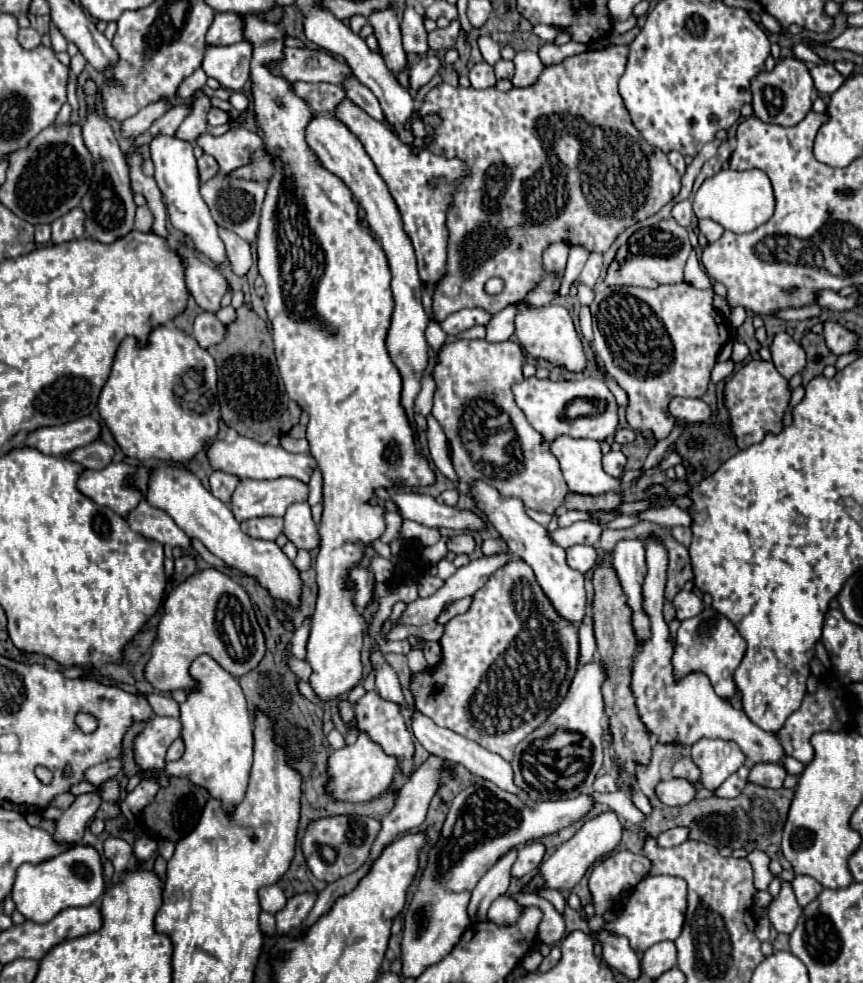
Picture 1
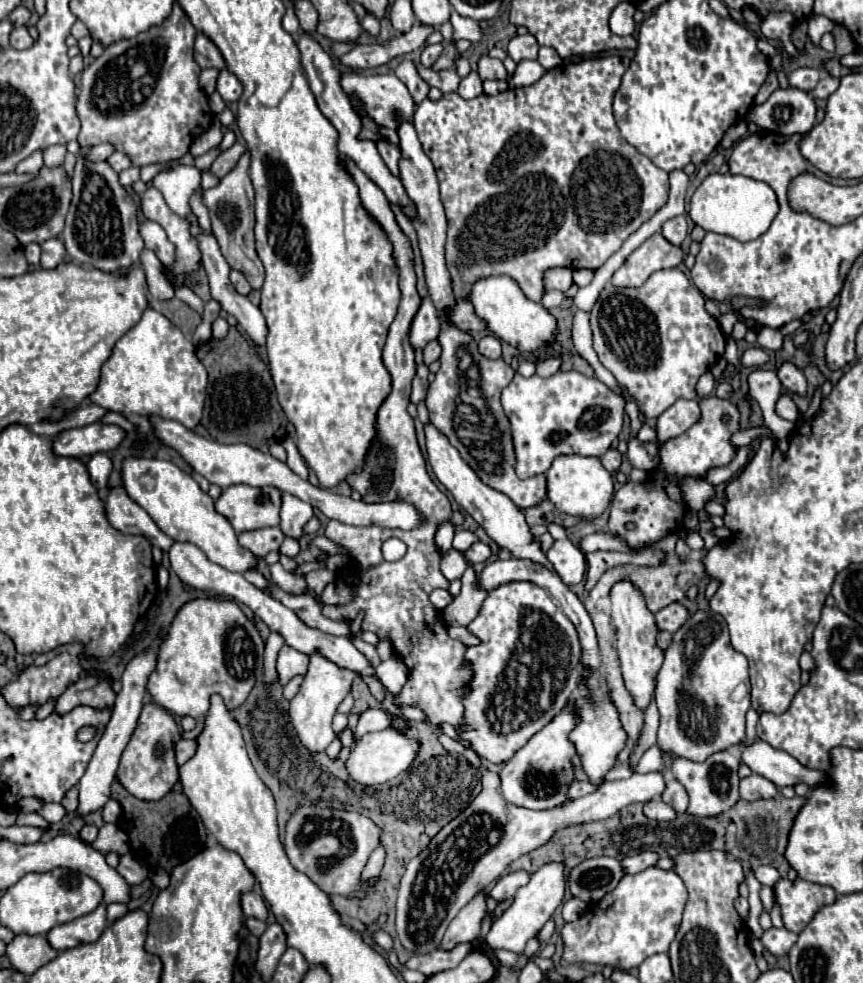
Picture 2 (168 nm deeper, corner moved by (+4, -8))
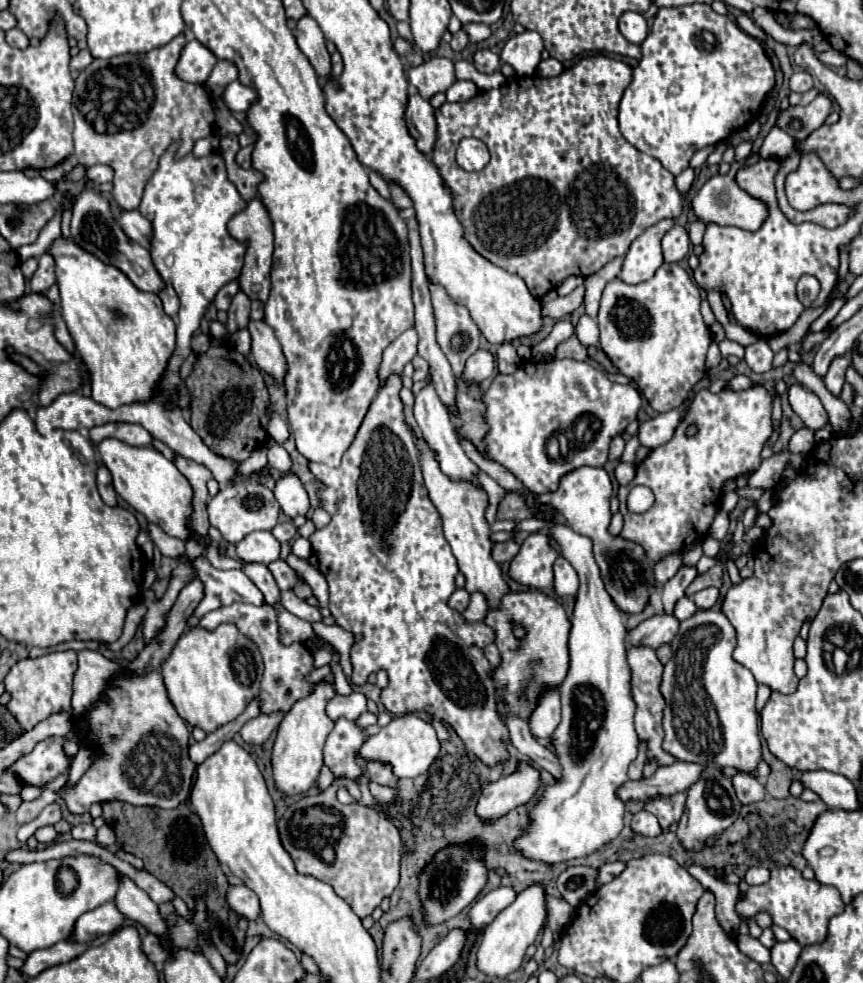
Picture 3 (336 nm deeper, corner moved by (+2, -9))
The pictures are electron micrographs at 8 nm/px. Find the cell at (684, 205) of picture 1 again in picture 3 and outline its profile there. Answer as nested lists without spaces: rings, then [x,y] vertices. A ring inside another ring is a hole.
[[[674,226],[664,238],[662,238],[662,252],[664,252],[664,262],[680,262],[690,250],[690,240],[688,232],[682,226]]]

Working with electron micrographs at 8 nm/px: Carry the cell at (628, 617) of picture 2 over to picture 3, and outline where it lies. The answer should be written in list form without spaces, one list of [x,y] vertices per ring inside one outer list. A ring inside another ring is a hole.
[[[628,648],[628,664],[632,668],[632,696],[636,698],[636,734],[638,740],[646,742],[646,754],[648,758],[656,760],[658,766],[668,766],[674,764],[676,758],[668,752],[662,750],[662,740],[664,740],[664,728],[662,728],[662,712],[666,708],[664,696],[660,694],[660,682],[662,682],[662,664],[656,658],[654,650],[648,648]]]

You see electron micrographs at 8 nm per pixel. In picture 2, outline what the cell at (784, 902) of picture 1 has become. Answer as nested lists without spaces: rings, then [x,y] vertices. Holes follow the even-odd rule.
[[[772,927],[768,931],[764,931],[764,935],[760,937],[762,945],[776,957],[786,955],[790,951],[790,945],[794,945],[794,941],[798,939],[798,935],[794,931],[788,931],[786,927]]]

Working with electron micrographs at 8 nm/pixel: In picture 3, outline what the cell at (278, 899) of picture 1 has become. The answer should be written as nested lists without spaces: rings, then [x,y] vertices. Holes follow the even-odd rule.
[[[244,884],[232,886],[232,888],[228,890],[228,894],[226,894],[226,902],[228,902],[228,906],[230,906],[236,914],[244,916],[246,920],[254,920],[254,918],[260,916],[258,898],[256,898],[256,894],[252,894],[252,890],[248,890]]]

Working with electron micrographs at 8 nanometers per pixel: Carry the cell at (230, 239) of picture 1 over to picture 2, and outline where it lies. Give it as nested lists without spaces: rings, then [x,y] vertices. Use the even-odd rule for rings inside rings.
[[[232,269],[232,271],[230,271],[230,281],[232,281],[234,289],[236,289],[238,293],[242,293],[242,295],[248,295],[248,293],[252,291],[250,283],[246,281],[246,277],[244,277],[240,271],[236,271],[236,269]]]

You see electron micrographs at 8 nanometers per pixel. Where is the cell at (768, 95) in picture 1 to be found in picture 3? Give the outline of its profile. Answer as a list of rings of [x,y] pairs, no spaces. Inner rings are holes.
[[[818,94],[808,106],[790,106],[778,116],[778,126],[786,130],[796,144],[802,144],[814,130],[818,130],[832,112],[832,100]]]

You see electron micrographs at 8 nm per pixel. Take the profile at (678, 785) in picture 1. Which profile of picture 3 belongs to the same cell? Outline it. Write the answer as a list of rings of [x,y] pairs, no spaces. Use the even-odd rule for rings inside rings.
[[[640,810],[634,814],[632,822],[630,822],[630,828],[634,834],[640,834],[640,836],[658,836],[662,834],[660,830],[660,824],[656,822],[656,818],[652,818],[652,814],[648,814],[646,810]]]

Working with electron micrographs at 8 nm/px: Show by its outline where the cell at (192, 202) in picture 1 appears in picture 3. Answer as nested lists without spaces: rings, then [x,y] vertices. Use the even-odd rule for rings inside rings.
[[[252,320],[248,324],[248,330],[254,338],[254,360],[256,360],[258,368],[282,384],[286,378],[286,372],[288,372],[288,364],[282,354],[280,342],[274,336],[274,330],[264,320],[260,320],[260,322]]]

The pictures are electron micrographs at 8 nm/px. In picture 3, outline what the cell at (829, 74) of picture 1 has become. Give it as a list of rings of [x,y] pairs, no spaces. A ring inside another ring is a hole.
[[[800,70],[800,72],[796,72],[792,78],[790,78],[790,90],[792,92],[808,92],[808,90],[812,90],[814,88],[814,82],[812,82],[812,76],[808,74],[808,72],[804,72],[804,70]]]

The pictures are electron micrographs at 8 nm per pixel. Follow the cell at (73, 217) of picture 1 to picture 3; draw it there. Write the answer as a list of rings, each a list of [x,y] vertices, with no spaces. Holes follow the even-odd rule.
[[[42,254],[38,258],[38,270],[30,280],[30,290],[36,294],[44,294],[54,282],[56,282],[56,276],[52,270],[52,258],[48,258],[48,254]]]

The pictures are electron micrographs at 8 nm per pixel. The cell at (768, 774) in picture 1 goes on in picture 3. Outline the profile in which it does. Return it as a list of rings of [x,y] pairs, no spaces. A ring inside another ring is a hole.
[[[736,774],[732,778],[732,786],[736,790],[736,796],[742,804],[752,804],[752,802],[760,802],[764,798],[764,786],[760,784],[760,780],[752,778],[750,774]]]

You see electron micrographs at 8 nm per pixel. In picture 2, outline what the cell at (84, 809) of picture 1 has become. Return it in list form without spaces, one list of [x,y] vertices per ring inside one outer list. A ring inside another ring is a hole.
[[[150,649],[148,653],[134,657],[126,665],[126,671],[122,675],[122,691],[116,697],[112,719],[106,725],[106,731],[104,731],[104,735],[102,735],[102,739],[100,739],[96,751],[94,751],[94,757],[92,757],[92,761],[90,761],[86,773],[84,773],[84,777],[78,783],[78,787],[80,787],[80,799],[78,799],[78,809],[76,809],[78,817],[84,817],[84,815],[94,813],[94,811],[100,811],[106,805],[106,801],[110,799],[110,785],[114,781],[120,755],[122,755],[124,747],[128,745],[130,735],[134,731],[134,725],[138,721],[138,715],[140,715],[142,707],[144,707],[146,681],[148,681],[148,675],[154,671],[154,667],[156,667],[156,649]]]

